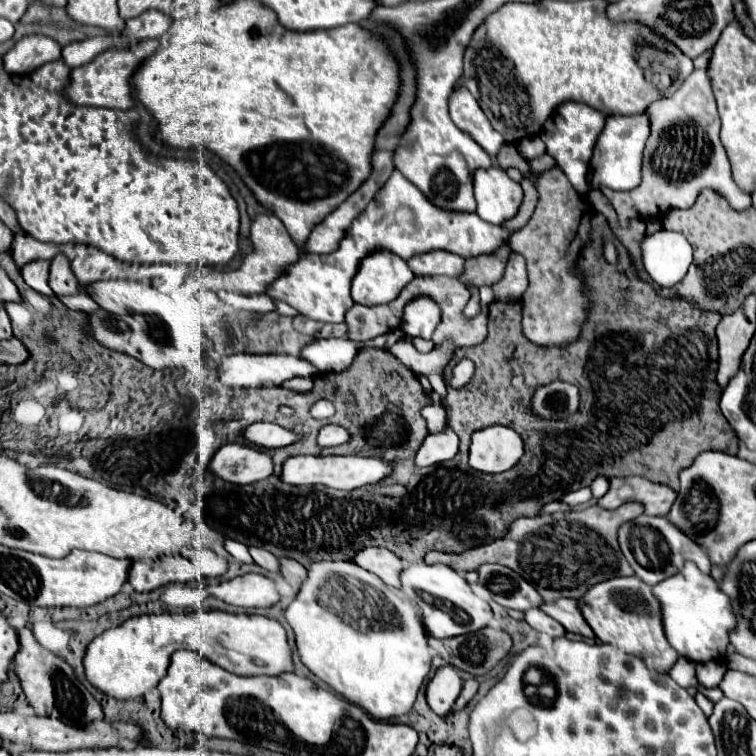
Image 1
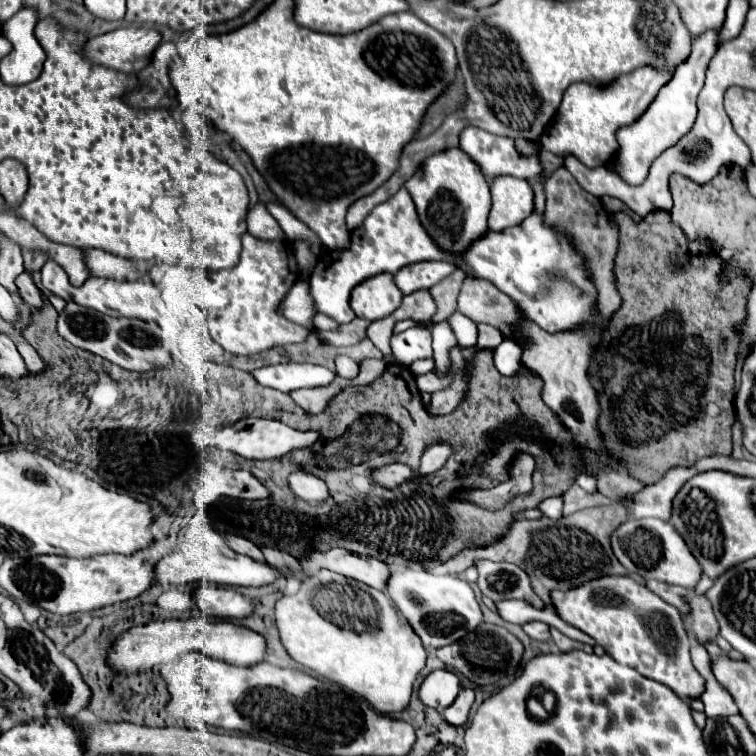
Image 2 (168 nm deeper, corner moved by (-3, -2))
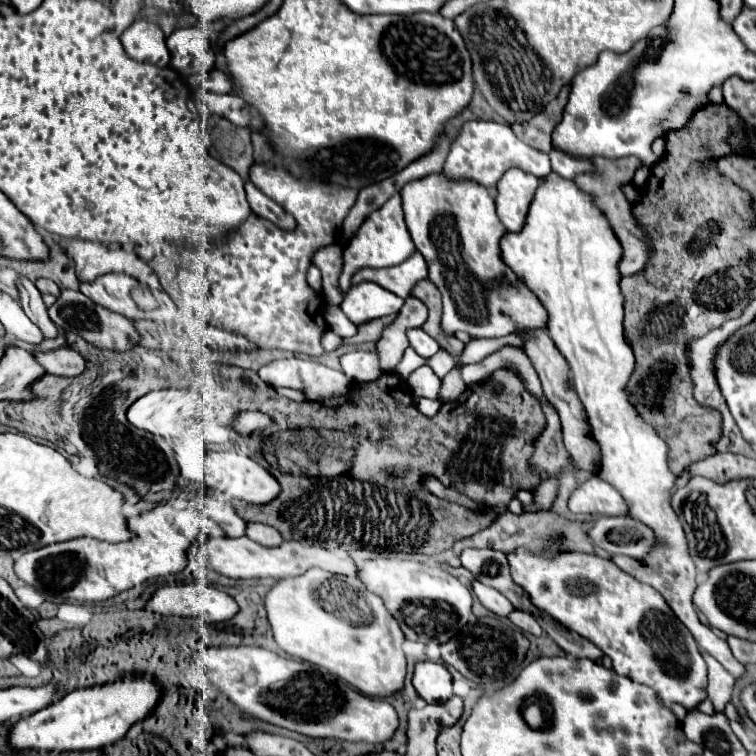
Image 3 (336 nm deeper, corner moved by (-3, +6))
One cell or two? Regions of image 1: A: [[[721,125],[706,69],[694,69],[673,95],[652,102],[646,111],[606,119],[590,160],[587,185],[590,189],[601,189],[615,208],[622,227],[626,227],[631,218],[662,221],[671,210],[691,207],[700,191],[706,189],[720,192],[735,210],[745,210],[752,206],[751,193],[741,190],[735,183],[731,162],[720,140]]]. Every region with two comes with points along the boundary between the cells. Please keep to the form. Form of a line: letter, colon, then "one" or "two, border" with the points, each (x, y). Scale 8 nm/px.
A: two, border (647, 111), (649, 135), (642, 152), (640, 182), (628, 190), (607, 186), (599, 188)

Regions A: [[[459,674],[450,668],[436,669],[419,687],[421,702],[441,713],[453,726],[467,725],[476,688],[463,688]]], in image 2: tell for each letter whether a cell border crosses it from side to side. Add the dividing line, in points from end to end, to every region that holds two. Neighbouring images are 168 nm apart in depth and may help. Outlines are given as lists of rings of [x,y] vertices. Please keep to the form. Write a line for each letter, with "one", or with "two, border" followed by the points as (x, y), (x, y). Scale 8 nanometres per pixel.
A: two, border (463, 688), (453, 701), (440, 712)

